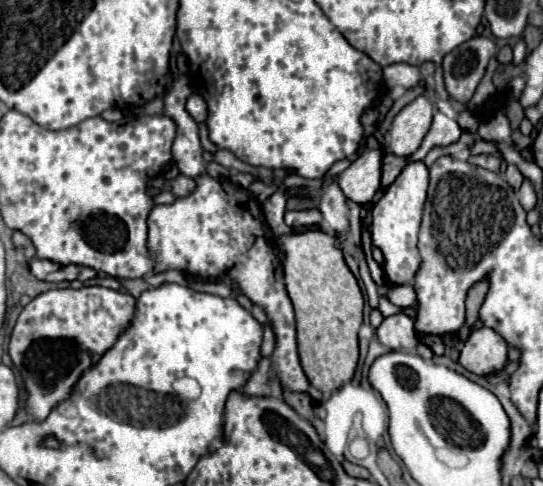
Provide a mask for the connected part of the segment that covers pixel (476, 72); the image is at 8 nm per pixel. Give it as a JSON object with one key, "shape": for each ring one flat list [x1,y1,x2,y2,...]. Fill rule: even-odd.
{"shape":[[475,36,443,58,445,86,453,100,463,104,471,100,495,50,497,46,491,38]]}

